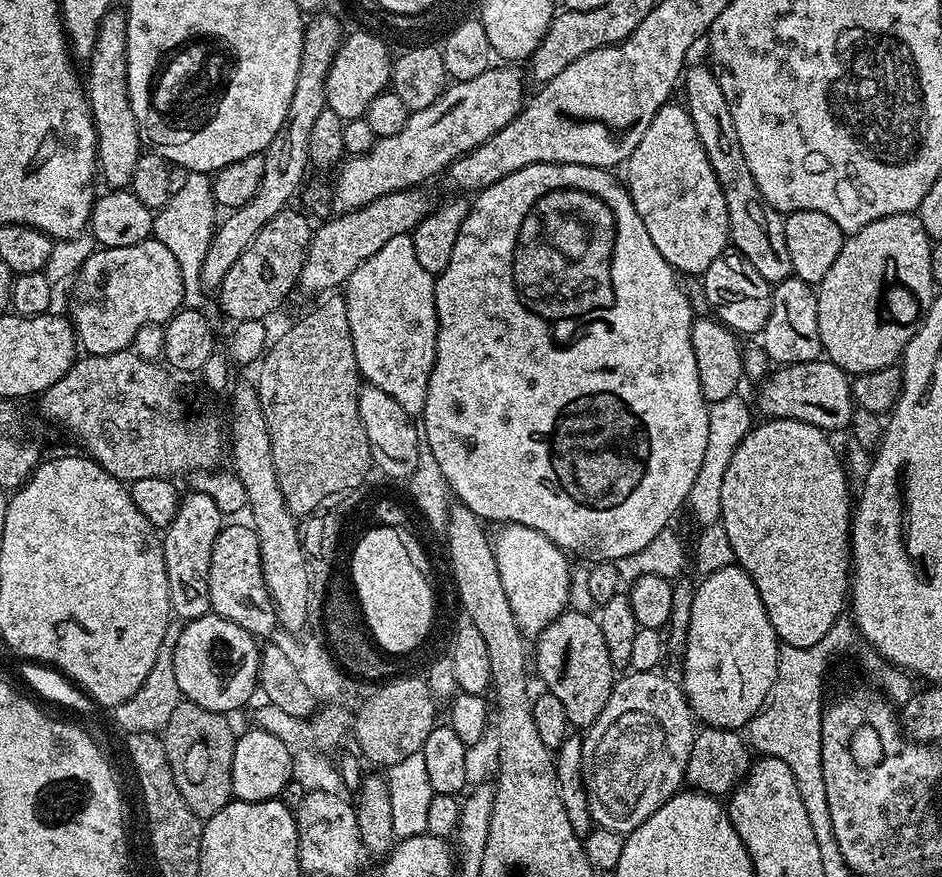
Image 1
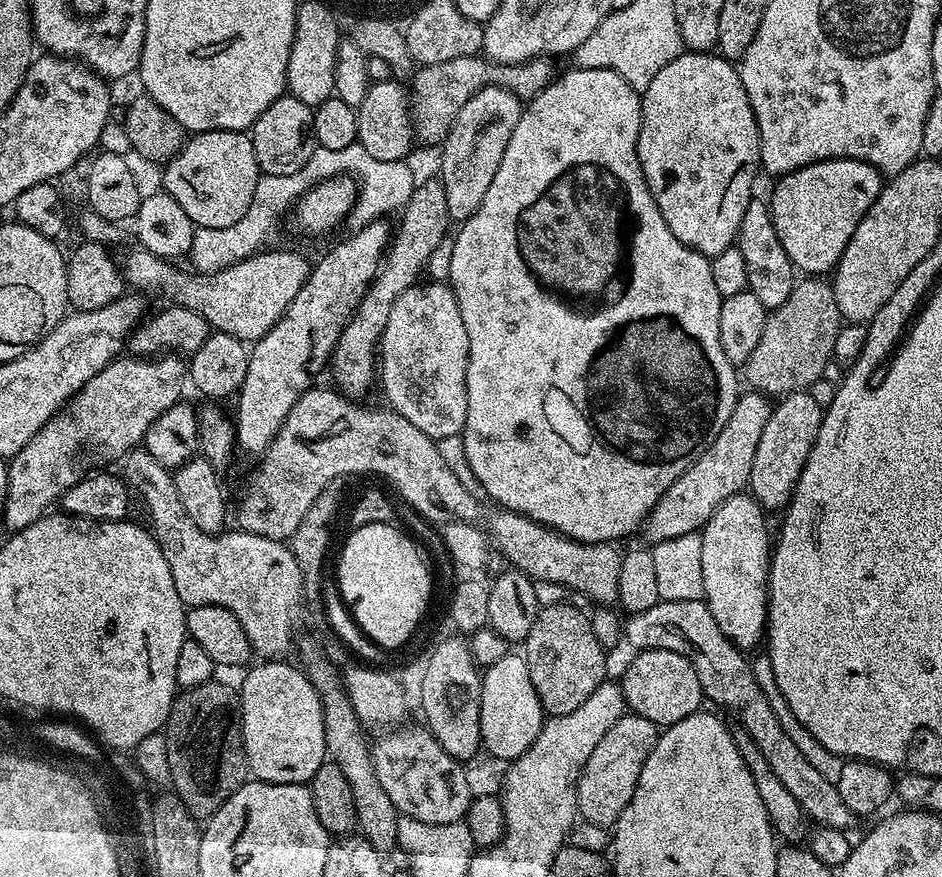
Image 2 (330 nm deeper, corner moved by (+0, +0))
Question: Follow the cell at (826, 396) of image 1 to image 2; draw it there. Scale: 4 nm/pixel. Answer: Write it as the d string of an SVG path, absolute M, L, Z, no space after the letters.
M748 390L745 393L745 396L744 393L737 395L734 410L730 410L726 426L718 430L718 438L714 438L707 450L672 483L670 490L658 498L642 525L642 533L649 545L680 538L682 534L700 532L726 498L748 488L754 454L758 451L758 442L762 438L762 430L766 430L773 405L762 392Z

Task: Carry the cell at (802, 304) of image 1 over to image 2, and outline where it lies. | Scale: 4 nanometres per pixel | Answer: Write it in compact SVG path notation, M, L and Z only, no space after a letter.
M753 198L750 206L746 206L746 215L742 218L742 226L738 226L734 247L742 250L742 259L746 261L747 291L752 292L766 309L782 306L798 283L798 272L792 267L786 250L782 250L782 242L778 242L778 230L774 230L772 210L767 199Z

